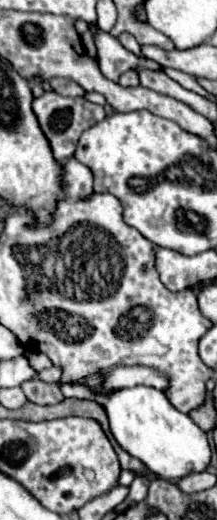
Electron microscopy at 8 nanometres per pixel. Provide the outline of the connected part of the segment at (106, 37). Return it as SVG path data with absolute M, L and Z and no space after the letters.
M98 28L94 32L94 42L96 42L96 48L98 48L98 64L102 68L102 74L106 78L114 80L114 82L126 70L134 68L147 68L155 71L162 70L162 66L158 62L128 52L110 32L104 32L104 30Z

